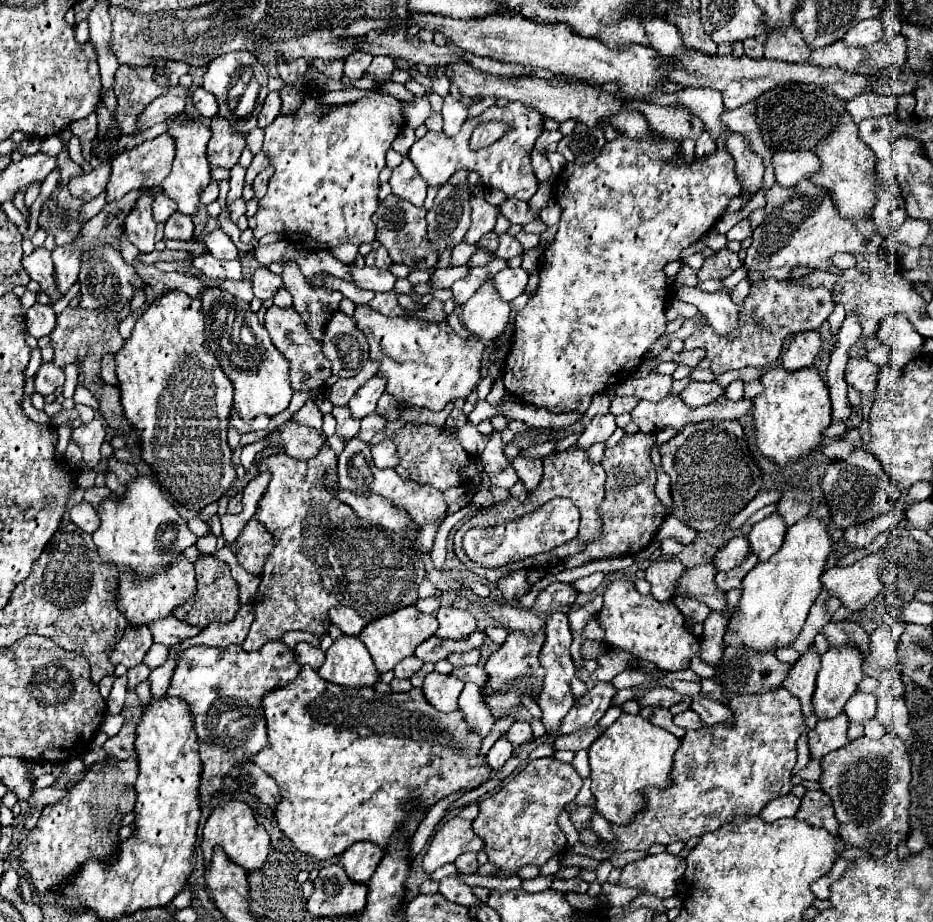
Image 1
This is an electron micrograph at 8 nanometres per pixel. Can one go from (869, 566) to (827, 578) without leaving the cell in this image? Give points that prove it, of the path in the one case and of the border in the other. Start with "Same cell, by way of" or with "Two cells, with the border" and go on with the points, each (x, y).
Same cell, by way of (854, 576)

